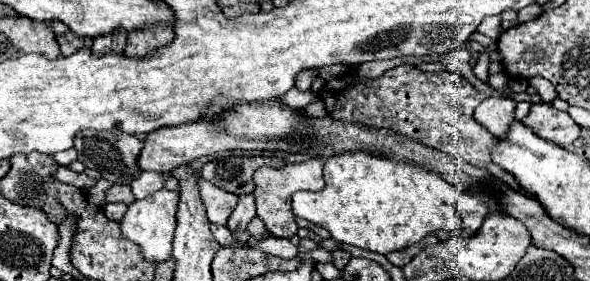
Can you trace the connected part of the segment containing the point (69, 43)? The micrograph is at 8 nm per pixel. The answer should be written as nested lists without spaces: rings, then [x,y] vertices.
[[[71,31],[65,33],[65,35],[57,35],[57,41],[61,45],[61,55],[71,55],[73,51],[77,51],[77,49],[83,47],[83,39],[71,35]]]

